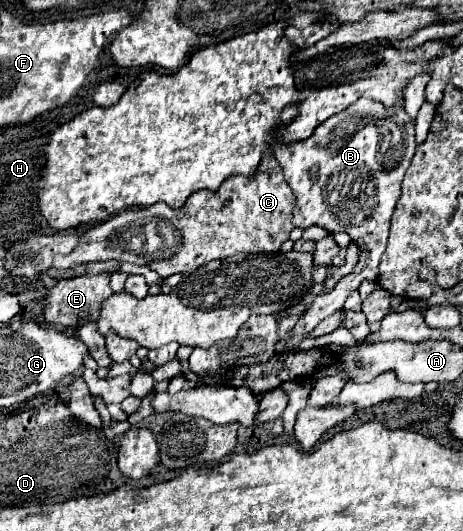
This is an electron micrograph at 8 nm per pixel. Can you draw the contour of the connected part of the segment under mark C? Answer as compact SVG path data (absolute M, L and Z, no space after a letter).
M266 152L256 176L234 176L216 192L194 192L180 210L154 204L114 214L106 222L86 230L76 250L66 256L56 256L54 268L66 270L86 262L122 260L148 266L160 276L190 276L210 260L240 252L278 252L290 236L294 206L296 196L284 180L280 164L272 152Z

